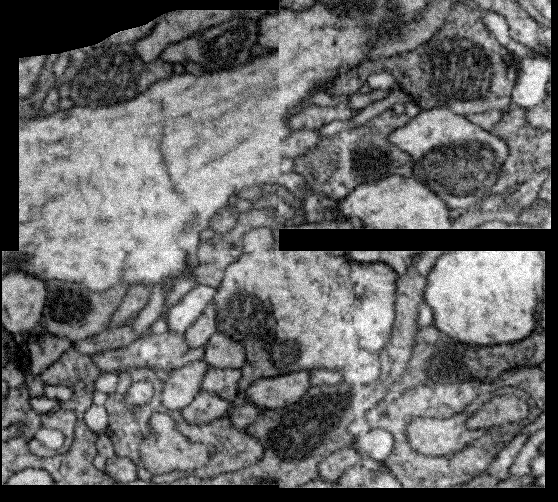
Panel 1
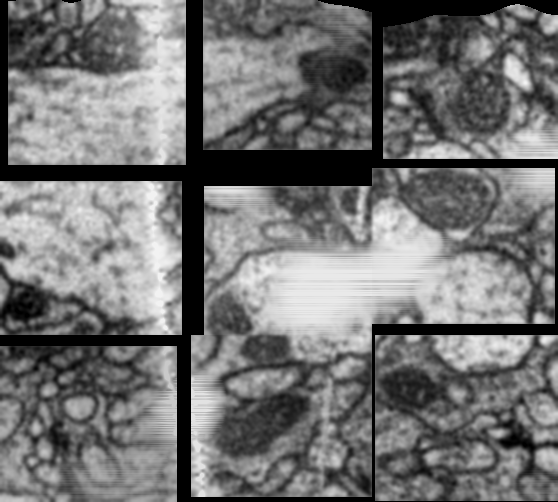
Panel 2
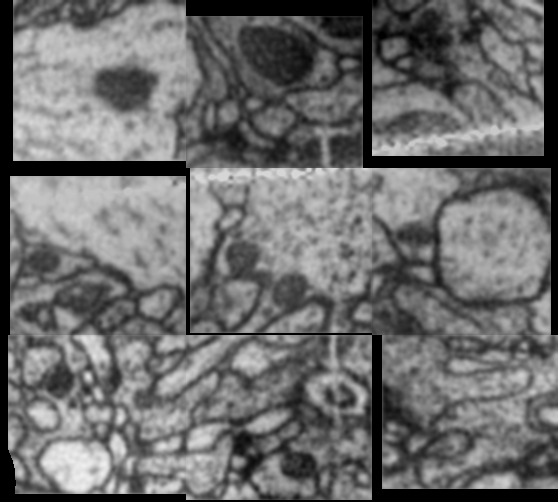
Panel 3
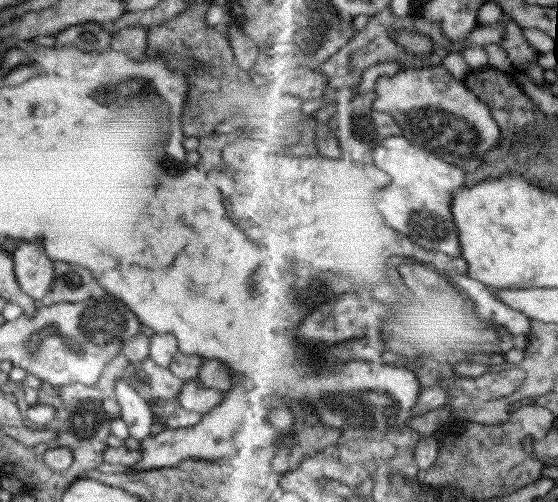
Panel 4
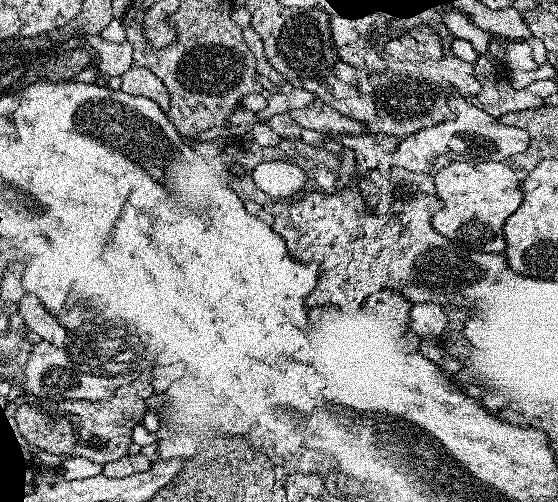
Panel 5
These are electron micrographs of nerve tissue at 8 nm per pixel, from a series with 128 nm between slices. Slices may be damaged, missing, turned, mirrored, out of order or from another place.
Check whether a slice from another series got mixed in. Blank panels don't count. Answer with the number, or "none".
none

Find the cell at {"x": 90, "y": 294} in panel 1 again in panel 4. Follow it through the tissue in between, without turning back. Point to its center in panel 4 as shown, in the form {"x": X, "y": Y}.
{"x": 70, "y": 283}

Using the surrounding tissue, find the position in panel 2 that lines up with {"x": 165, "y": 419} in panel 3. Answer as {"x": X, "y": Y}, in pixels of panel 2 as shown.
{"x": 118, "y": 490}

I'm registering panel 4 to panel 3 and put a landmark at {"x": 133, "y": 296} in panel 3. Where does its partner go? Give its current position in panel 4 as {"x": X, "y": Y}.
{"x": 149, "y": 323}

